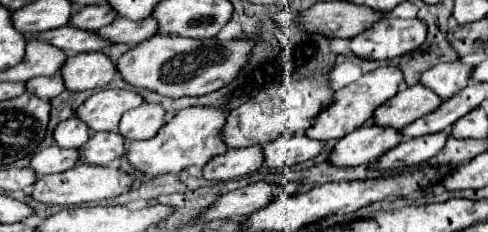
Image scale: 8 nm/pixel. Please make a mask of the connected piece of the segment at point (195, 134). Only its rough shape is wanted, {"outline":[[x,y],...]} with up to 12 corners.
{"outline":[[223,110],[177,112],[129,144],[143,174],[179,174],[225,152]]}

